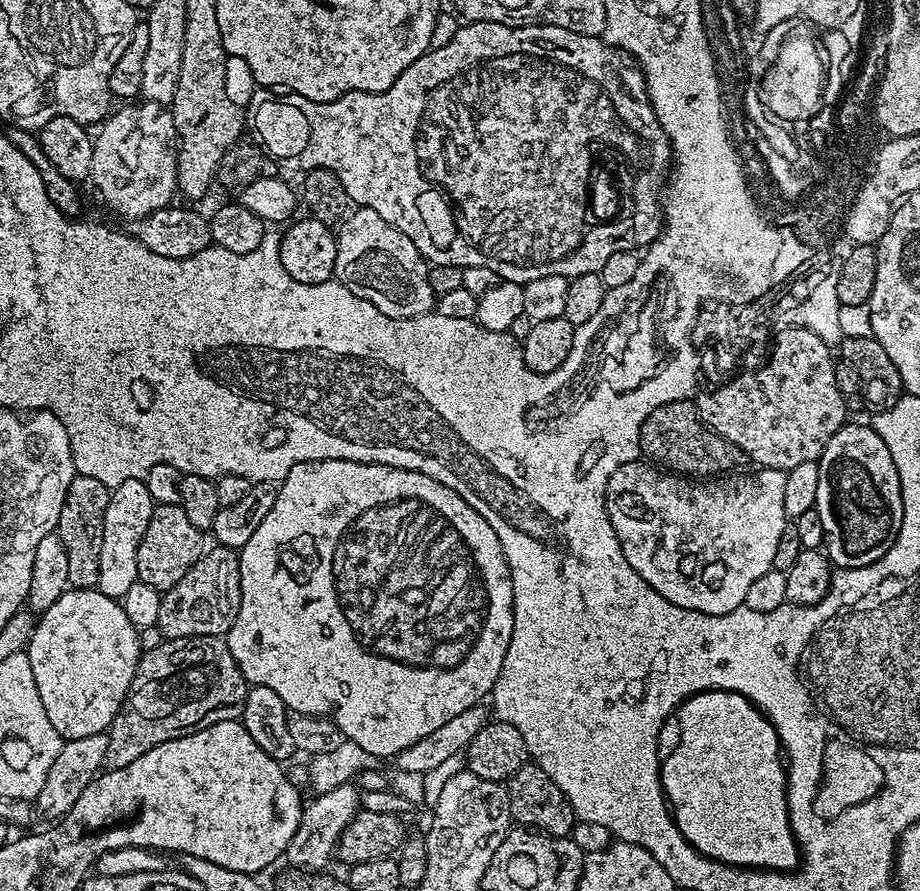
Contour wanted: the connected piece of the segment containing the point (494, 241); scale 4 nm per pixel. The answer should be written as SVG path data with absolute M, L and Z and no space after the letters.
M502 22L465 23L446 46L429 48L384 92L347 92L334 102L314 102L295 94L268 94L264 101L250 112L250 132L255 143L269 157L285 168L300 168L301 173L324 168L338 174L338 182L346 186L346 194L353 205L374 210L386 218L390 226L402 230L424 255L429 265L486 266L494 270L500 280L515 284L529 284L546 274L566 277L600 273L612 254L647 249L664 227L662 189L666 173L673 163L672 145L662 130L648 97L648 83L635 60L626 52L612 47L599 36L574 34L562 26L523 24L514 26Z

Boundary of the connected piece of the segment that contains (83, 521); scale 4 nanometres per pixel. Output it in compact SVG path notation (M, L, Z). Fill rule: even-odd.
M77 474L66 490L66 502L62 506L59 533L62 546L66 546L66 558L70 565L69 585L73 588L96 588L98 582L98 558L102 554L102 522L106 518L106 506L110 502L110 490L95 478Z

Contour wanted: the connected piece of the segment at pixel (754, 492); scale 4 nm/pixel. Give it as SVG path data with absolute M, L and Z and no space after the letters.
M641 462L636 468L636 490L624 488L624 478L612 476L608 483L608 490L604 494L604 501L608 507L610 522L618 534L618 542L626 554L626 562L630 562L630 566L634 566L634 570L638 574L642 574L644 581L654 590L658 590L658 594L662 594L662 598L674 602L674 606L682 606L686 610L698 610L702 614L711 616L725 616L734 610L743 608L744 599L751 584L757 578L762 578L762 574L773 571L772 563L774 554L778 551L778 538L782 538L782 530L790 522L785 505L787 472L777 468L762 467L757 467L755 471L753 476L737 475L735 477L735 479L737 478L736 484L720 484L724 482L701 482L699 479L676 475L667 470L661 470L651 463Z

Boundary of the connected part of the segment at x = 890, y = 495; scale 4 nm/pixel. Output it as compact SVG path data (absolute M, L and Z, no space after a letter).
M845 422L820 455L816 513L822 518L826 555L837 569L878 562L894 546L902 526L902 490L886 442L867 423Z

